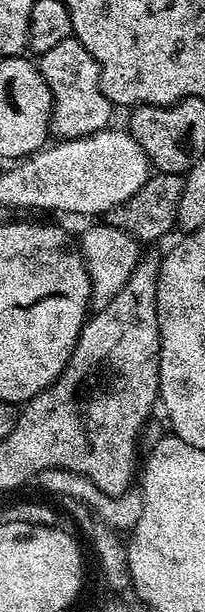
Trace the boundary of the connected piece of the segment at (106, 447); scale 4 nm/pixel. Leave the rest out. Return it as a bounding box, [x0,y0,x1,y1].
[36,259,160,497]

